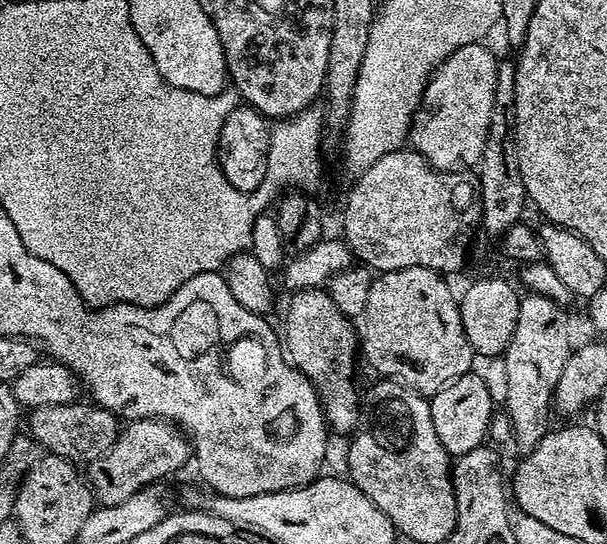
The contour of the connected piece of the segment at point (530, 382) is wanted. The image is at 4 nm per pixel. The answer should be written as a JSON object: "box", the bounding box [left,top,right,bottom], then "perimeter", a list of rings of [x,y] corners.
{"box":[504,294,574,454],"perimeter":[[[535,294],[521,295],[518,306],[518,326],[514,338],[504,351],[504,404],[508,420],[512,423],[511,443],[520,454],[527,454],[542,442],[550,430],[548,407],[553,407],[556,387],[566,367],[568,357],[574,351],[572,328],[568,316],[557,301]]]}

